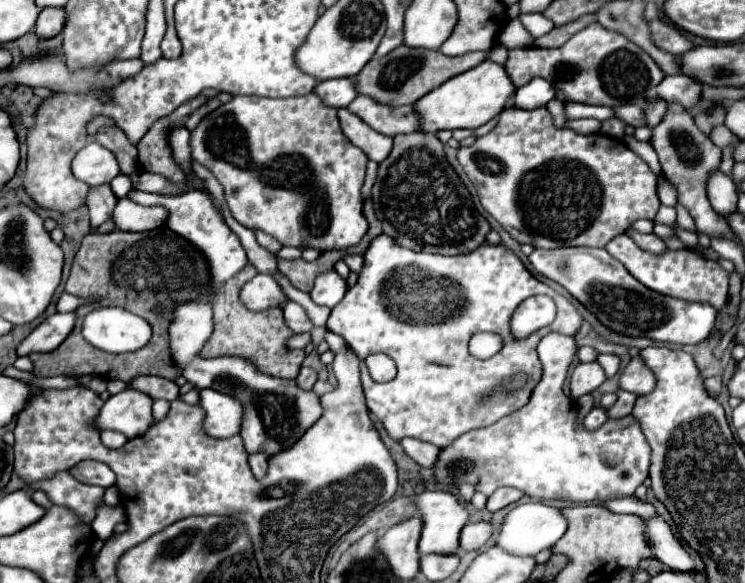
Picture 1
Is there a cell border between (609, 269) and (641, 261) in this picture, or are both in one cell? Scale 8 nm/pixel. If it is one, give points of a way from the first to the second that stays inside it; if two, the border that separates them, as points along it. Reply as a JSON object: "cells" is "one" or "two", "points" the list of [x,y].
{"cells":"two","points":[[605,248],[615,260],[618,260],[630,272],[630,275],[633,275],[648,289],[668,297],[688,301],[688,303],[708,305]]}

